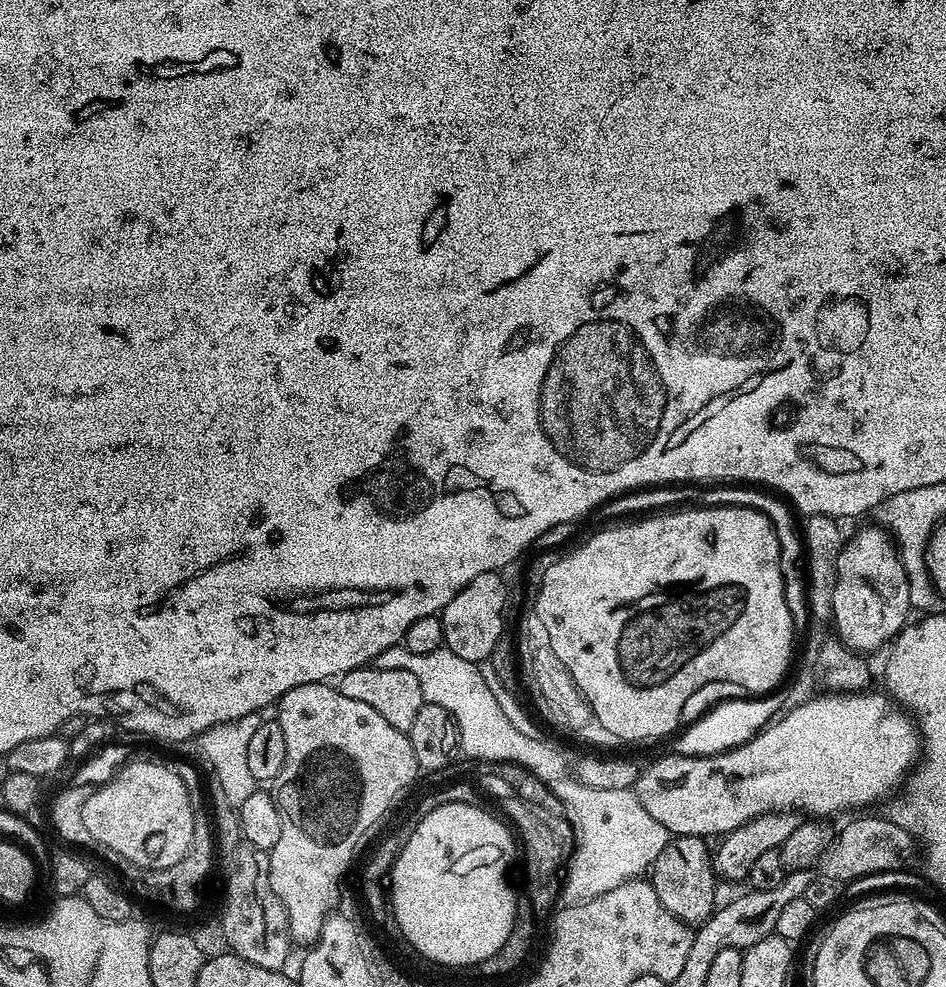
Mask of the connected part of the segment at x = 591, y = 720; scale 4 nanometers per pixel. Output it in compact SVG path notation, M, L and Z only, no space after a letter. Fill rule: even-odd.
M518 636L518 642L528 644L528 646L518 646L518 648L526 648L526 650L518 650L518 671L522 677L523 687L528 687L537 710L554 727L561 728L562 731L569 732L580 740L589 740L592 744L614 746L614 734L618 732L610 734L600 726L600 722L596 722L596 718L590 714L590 710L584 704L584 692L578 692L580 685L575 681L571 669L566 668L566 664L558 656L552 658L550 650L544 646L542 636Z

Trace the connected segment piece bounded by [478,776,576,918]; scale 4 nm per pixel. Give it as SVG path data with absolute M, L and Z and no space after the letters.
M484 776L478 784L484 792L488 791L500 803L499 811L507 817L511 827L518 833L519 843L520 840L524 843L523 895L532 903L533 913L540 915L541 912L544 918L549 917L551 910L548 905L557 898L555 892L563 885L568 860L572 857L572 848L576 845L570 822L559 811L551 812L544 804L531 804L530 801L523 800L512 789L511 782L500 776Z

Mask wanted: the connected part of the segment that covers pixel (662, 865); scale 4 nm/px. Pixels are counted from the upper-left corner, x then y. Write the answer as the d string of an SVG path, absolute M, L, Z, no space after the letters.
M672 836L650 869L650 882L658 894L658 902L662 902L670 915L689 926L703 924L718 904L718 877L712 867L710 848L704 844L707 843L702 836Z

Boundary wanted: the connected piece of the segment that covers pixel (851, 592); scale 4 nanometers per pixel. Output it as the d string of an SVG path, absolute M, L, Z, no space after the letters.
M871 526L864 528L847 537L844 548L838 554L838 582L834 586L834 602L832 603L831 623L836 624L835 635L840 643L844 644L852 652L857 654L869 654L876 652L880 647L895 640L898 633L909 623L910 609L910 586L908 575L900 561L900 554L889 533L883 527Z

